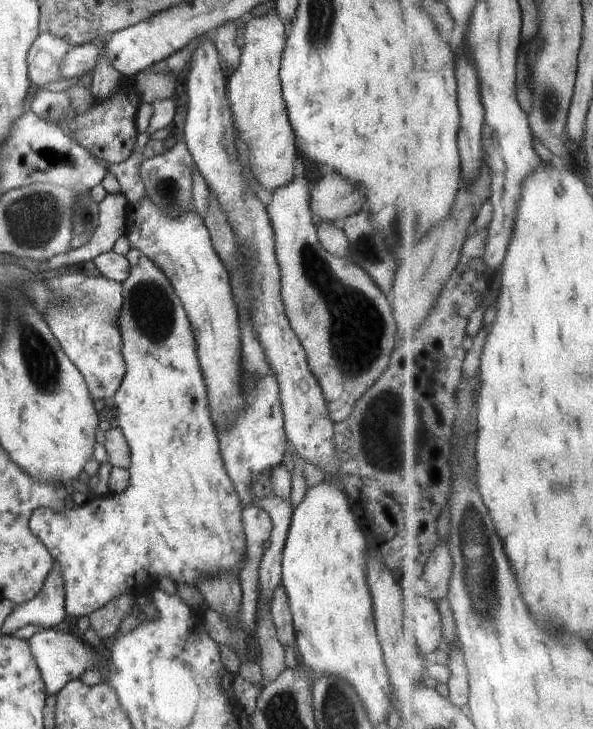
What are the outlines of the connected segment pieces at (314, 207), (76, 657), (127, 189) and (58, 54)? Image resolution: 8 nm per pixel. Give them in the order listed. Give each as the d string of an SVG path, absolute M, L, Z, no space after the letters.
M330 174L323 177L310 192L310 212L315 225L322 222L341 224L364 206L364 196L350 180Z
M44 629L42 632L36 632L27 640L49 695L60 692L68 682L78 680L87 670L97 668L100 672L99 663L103 664L103 668L105 666L101 654L98 654L92 646L88 646L84 639L78 638L76 634L56 631L55 629Z
M148 130L140 133L136 138L136 146L132 154L124 162L108 164L109 172L114 173L118 179L121 193L126 196L130 205L140 202L147 195L146 188L140 180L140 165L144 160L142 152L150 138Z
M42 32L36 37L32 48L28 51L27 60L28 74L33 88L43 88L62 79L60 64L70 49L71 46L66 40L50 32Z

